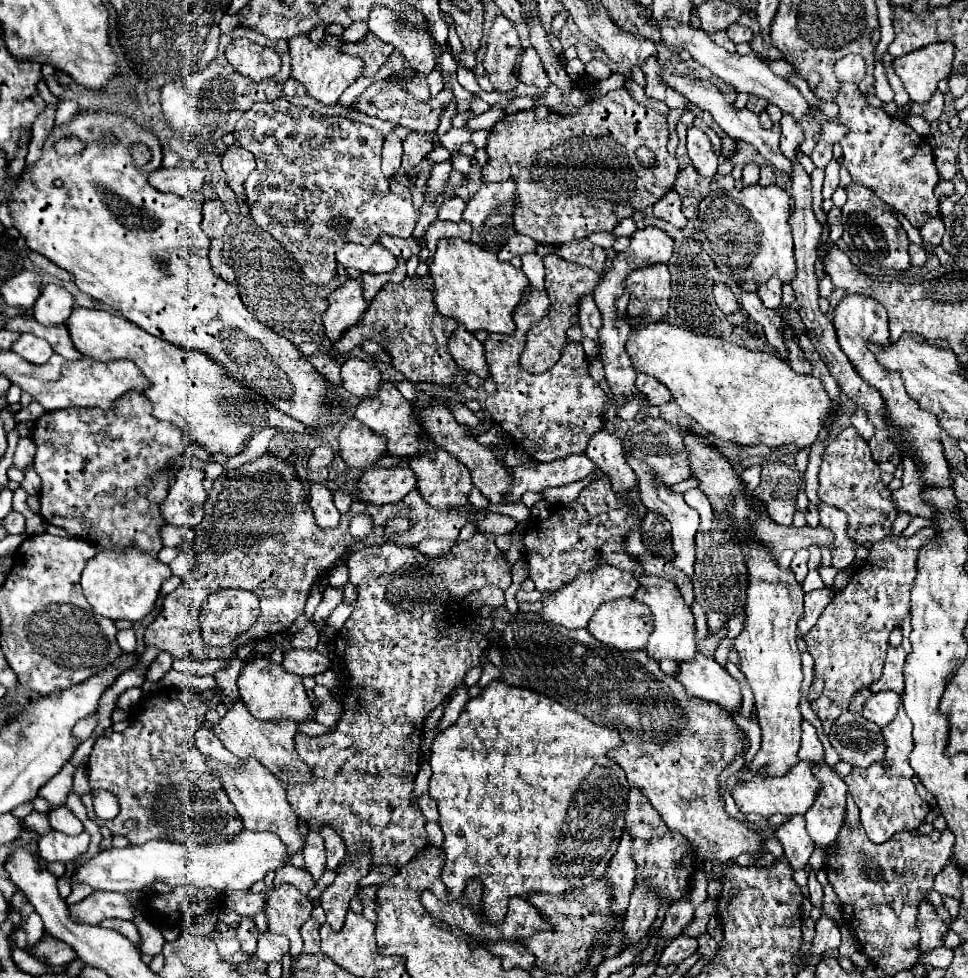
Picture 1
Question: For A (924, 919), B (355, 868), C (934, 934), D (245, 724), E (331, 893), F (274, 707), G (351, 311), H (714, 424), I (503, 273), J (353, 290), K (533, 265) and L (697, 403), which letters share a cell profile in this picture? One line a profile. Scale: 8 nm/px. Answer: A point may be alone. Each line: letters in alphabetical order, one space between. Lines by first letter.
A C
B E
D
F
G J
H L
I
K

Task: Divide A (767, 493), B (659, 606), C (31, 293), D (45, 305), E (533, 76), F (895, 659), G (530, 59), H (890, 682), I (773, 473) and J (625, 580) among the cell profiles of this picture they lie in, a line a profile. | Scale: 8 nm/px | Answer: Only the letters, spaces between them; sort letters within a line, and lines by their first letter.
A I
B
C
D
E G
F H
J

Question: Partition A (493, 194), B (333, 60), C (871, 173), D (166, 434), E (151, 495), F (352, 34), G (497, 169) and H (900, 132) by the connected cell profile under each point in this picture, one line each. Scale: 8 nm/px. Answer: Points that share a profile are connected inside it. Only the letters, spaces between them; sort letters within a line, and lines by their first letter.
A
B
C H
D E
F
G

